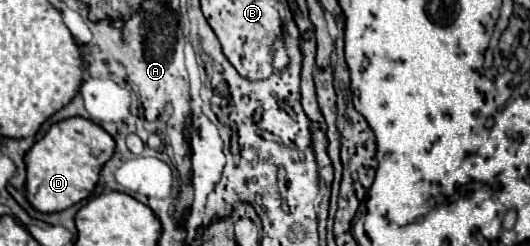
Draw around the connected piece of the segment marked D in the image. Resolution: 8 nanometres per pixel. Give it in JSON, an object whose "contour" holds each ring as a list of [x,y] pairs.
{"contour":[[[72,117],[54,123],[24,155],[28,203],[40,213],[56,213],[86,199],[98,181],[100,165],[104,165],[112,153],[114,139],[94,121]]]}

